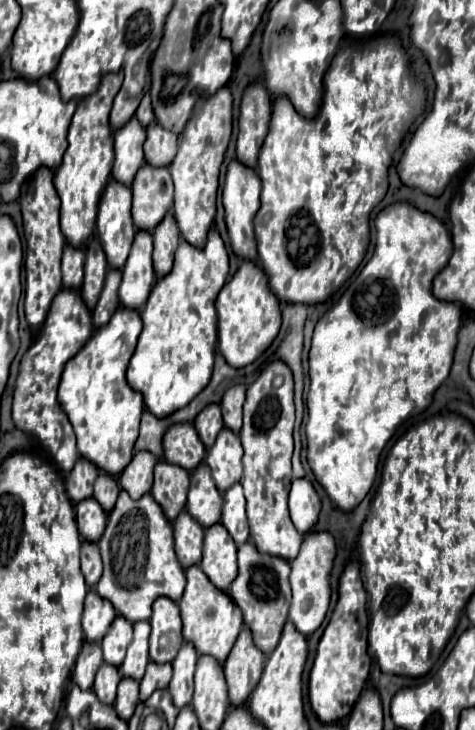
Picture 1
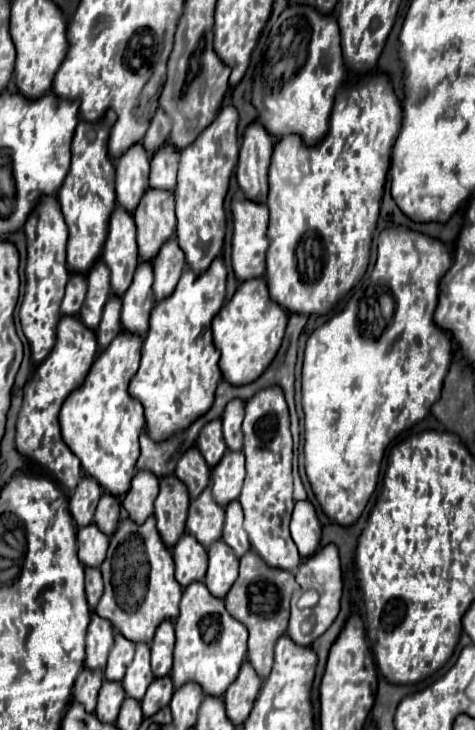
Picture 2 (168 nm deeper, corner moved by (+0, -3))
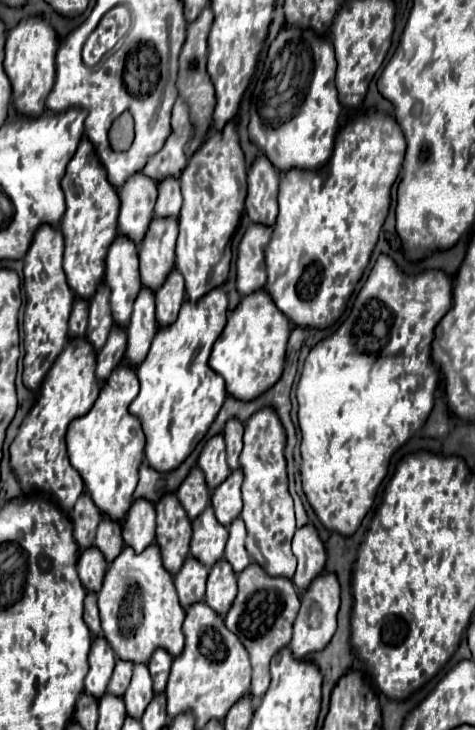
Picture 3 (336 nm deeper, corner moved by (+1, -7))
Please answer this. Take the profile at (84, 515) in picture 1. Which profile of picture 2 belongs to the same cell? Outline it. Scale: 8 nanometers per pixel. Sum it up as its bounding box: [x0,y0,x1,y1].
[77,523,107,567]

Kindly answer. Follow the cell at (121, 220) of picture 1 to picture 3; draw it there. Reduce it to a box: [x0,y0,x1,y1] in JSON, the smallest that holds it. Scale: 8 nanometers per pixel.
[104,235,142,327]

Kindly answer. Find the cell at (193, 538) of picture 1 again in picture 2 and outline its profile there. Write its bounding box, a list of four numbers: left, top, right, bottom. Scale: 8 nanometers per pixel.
[171,533,207,587]

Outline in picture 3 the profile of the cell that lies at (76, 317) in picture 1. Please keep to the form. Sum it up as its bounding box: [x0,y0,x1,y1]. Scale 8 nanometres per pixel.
[10,339,100,511]

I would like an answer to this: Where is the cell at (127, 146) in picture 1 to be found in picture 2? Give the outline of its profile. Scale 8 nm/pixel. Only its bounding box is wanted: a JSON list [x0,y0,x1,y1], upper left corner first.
[115,143,149,211]

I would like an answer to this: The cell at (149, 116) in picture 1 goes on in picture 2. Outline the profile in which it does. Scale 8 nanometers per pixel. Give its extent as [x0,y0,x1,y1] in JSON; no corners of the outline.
[143,109,171,153]

